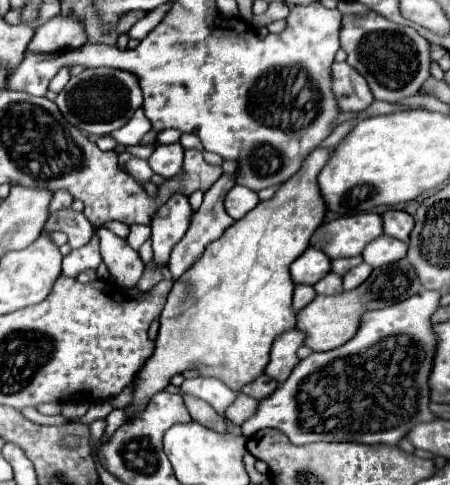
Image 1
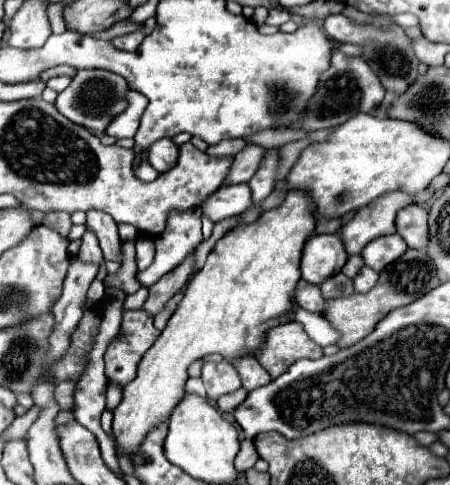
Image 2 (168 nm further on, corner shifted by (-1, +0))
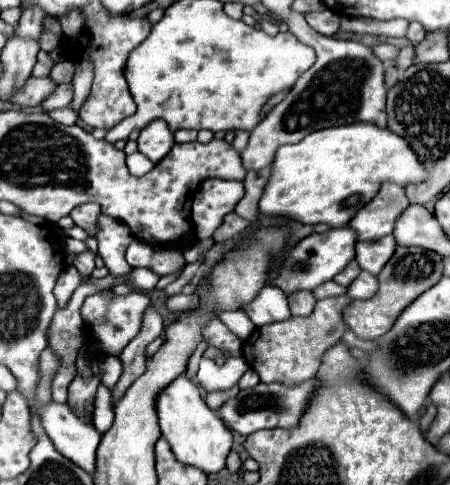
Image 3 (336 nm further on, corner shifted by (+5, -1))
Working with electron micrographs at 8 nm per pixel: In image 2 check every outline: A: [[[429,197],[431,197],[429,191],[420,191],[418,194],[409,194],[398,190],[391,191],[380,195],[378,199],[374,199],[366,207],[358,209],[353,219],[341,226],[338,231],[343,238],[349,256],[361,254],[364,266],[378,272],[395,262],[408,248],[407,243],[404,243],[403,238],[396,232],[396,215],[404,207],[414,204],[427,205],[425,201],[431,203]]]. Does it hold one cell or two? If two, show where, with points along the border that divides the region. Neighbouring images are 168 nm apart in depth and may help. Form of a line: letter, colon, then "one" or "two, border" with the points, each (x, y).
A: two, border (395, 232), (372, 239), (361, 250), (361, 253)

